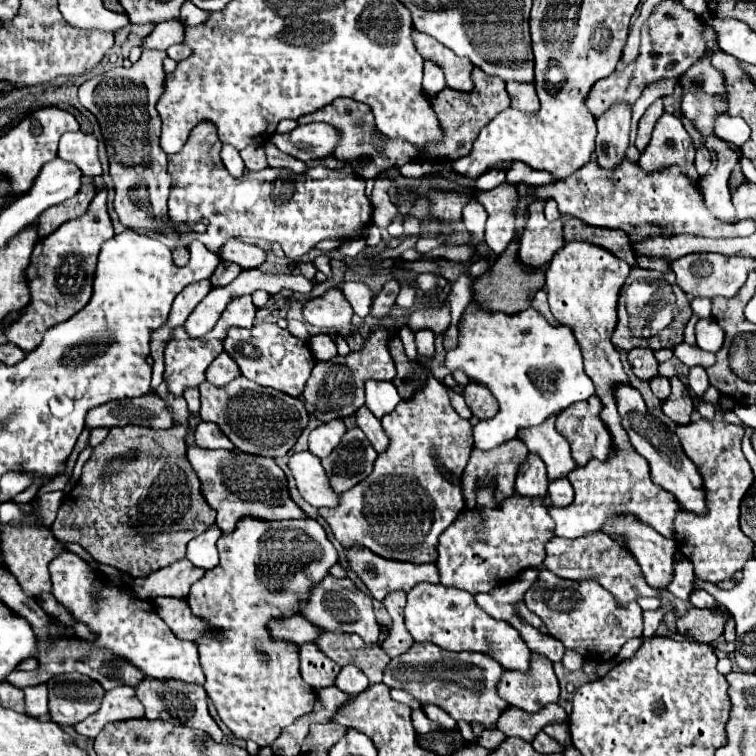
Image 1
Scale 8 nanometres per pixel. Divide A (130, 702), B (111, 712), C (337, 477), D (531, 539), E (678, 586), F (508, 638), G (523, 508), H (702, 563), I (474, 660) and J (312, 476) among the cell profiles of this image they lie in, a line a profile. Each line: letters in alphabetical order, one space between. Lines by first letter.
A B
C
D G
E
F
H
I
J

